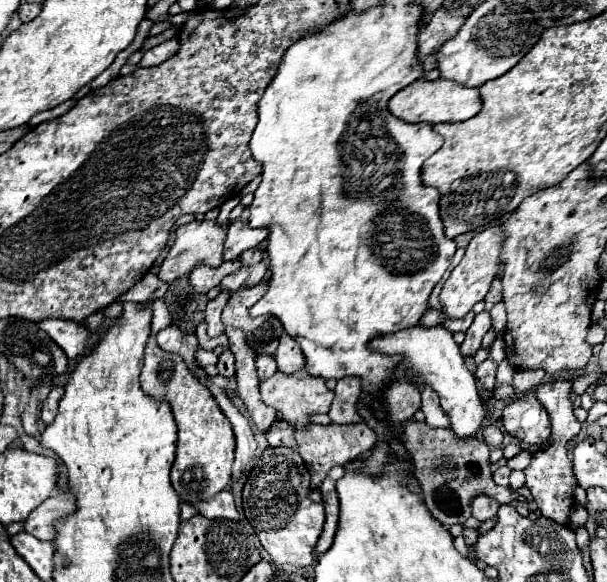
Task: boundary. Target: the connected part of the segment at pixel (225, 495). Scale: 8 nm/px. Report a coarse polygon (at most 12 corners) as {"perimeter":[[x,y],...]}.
{"perimeter":[[228,489],[202,501],[198,513],[208,519],[238,519]]}

